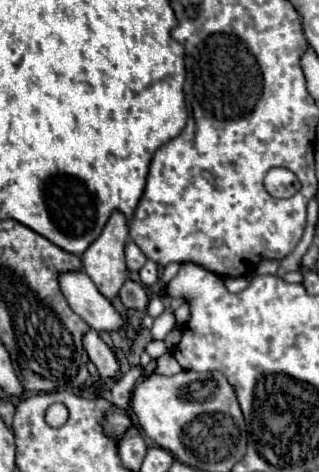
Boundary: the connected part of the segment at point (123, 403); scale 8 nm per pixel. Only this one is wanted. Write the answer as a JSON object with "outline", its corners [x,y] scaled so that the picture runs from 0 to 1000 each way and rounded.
{"outline":[[[473,765],[467,773],[455,778],[436,778],[436,782],[404,782],[373,807],[354,811],[348,820],[348,850],[392,875],[404,879],[404,850],[411,850],[411,828],[417,828],[417,816],[436,799],[455,799],[467,790],[480,790],[486,782],[486,765]]]}

